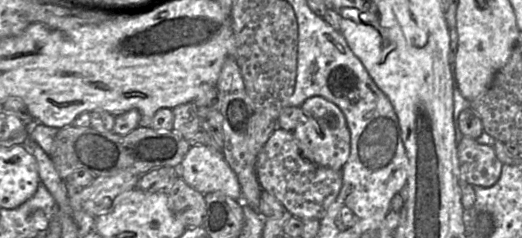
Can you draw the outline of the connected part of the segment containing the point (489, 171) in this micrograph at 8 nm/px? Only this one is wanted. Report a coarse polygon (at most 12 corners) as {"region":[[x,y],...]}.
{"region":[[463,136],[459,179],[490,187],[503,163],[491,145]]}

